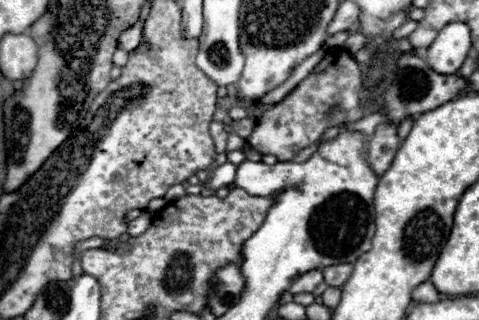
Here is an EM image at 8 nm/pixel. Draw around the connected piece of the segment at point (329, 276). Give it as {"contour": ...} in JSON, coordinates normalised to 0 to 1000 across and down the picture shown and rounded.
{"contour":[[[735,825],[685,831],[685,838],[672,844],[672,856],[676,856],[676,881],[681,881],[685,894],[706,894],[706,900],[710,900],[710,894],[727,875],[727,863],[735,856]]]}

